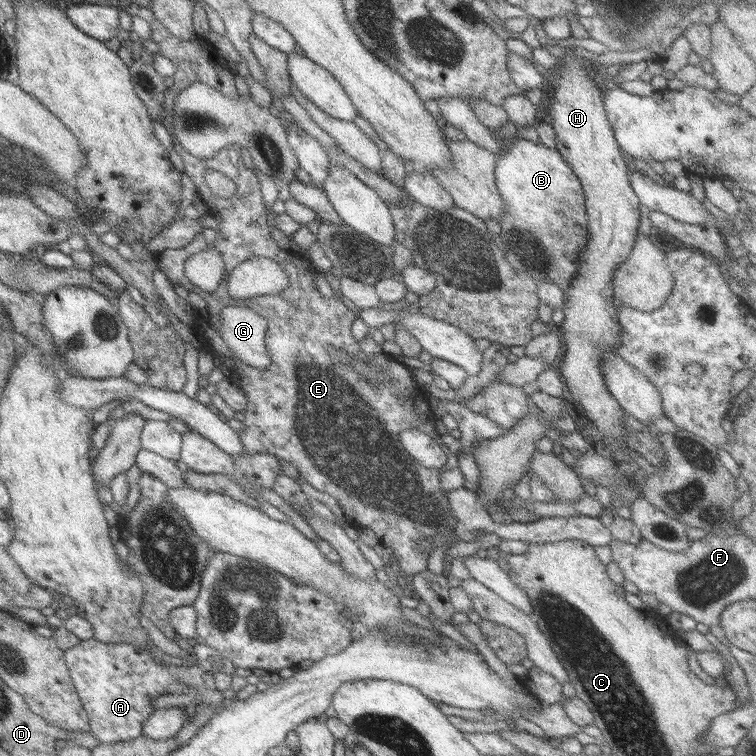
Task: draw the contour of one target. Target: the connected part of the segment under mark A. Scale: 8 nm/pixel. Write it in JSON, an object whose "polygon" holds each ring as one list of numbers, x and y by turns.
{"polygon":[[88,639,64,650,64,663,88,721,88,732,99,744,120,743,137,738,141,725,153,715,152,700,162,694,182,694,186,688,202,686,199,665,158,665,152,656,133,643,102,643]]}

